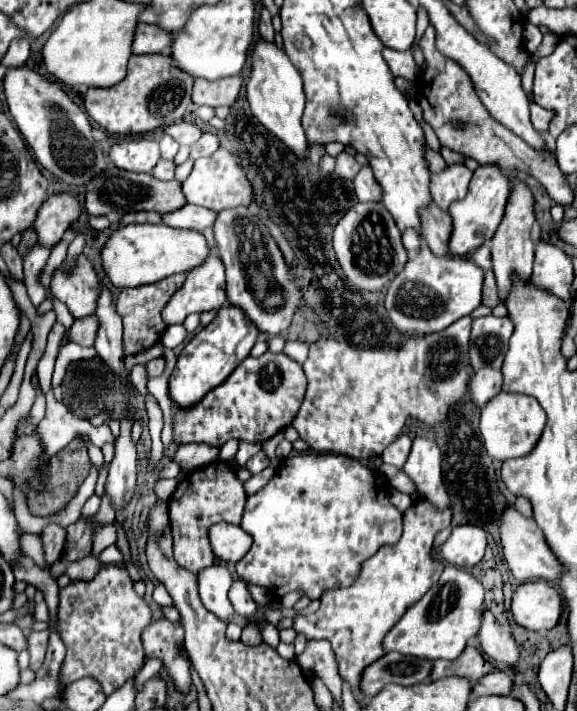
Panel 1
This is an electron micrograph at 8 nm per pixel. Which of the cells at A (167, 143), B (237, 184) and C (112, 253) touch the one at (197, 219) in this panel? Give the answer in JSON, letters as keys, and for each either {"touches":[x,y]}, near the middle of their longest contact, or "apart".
{"A":"apart","B":{"touches":[203,206]},"C":{"touches":[181,228]}}

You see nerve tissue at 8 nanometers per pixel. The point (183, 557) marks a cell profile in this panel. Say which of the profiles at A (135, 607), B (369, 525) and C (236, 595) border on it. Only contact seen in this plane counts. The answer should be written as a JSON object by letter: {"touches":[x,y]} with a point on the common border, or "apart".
{"A":"apart","B":{"touches":[243,509]},"C":"apart"}

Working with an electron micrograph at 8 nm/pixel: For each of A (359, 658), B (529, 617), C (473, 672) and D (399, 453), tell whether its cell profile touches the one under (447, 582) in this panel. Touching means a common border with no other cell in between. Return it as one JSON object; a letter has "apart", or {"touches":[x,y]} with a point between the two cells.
{"A":{"touches":[404,612]},"B":"apart","C":{"touches":[452,659]},"D":"apart"}

